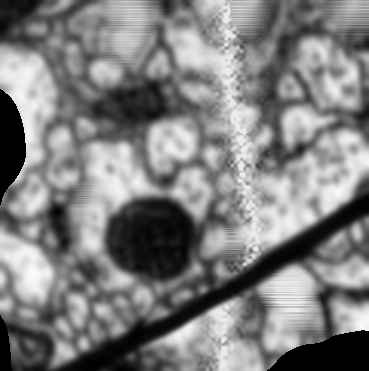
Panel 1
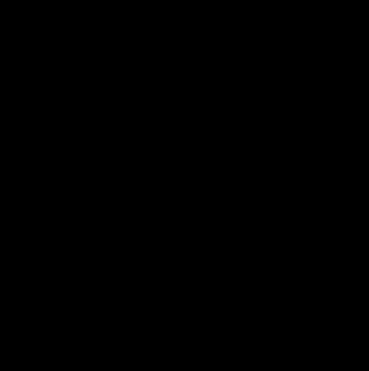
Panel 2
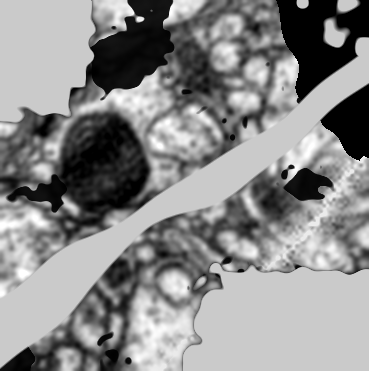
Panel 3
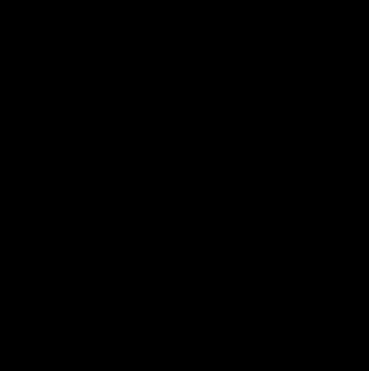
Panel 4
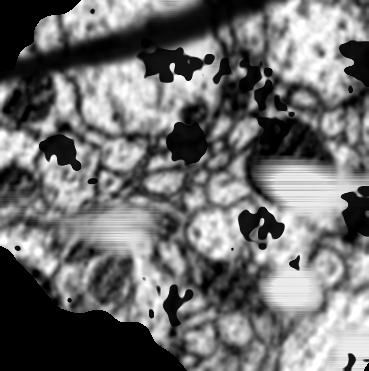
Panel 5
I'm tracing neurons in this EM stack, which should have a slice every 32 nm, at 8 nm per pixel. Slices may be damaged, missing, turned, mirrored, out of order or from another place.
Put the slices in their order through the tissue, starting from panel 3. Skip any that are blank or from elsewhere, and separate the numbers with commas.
3, 5, 1

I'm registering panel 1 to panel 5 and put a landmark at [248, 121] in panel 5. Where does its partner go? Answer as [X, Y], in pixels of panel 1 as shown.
[215, 253]

